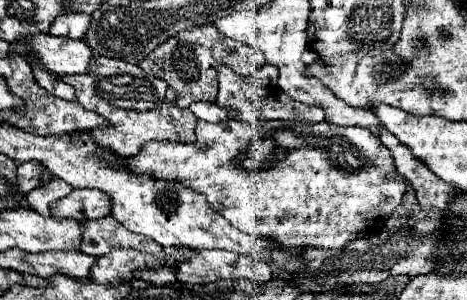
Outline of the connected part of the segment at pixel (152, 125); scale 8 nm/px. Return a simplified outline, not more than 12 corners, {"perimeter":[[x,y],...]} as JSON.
{"perimeter":[[96,58],[62,76],[110,126],[98,144],[136,156],[192,142],[198,118],[140,66]]}

